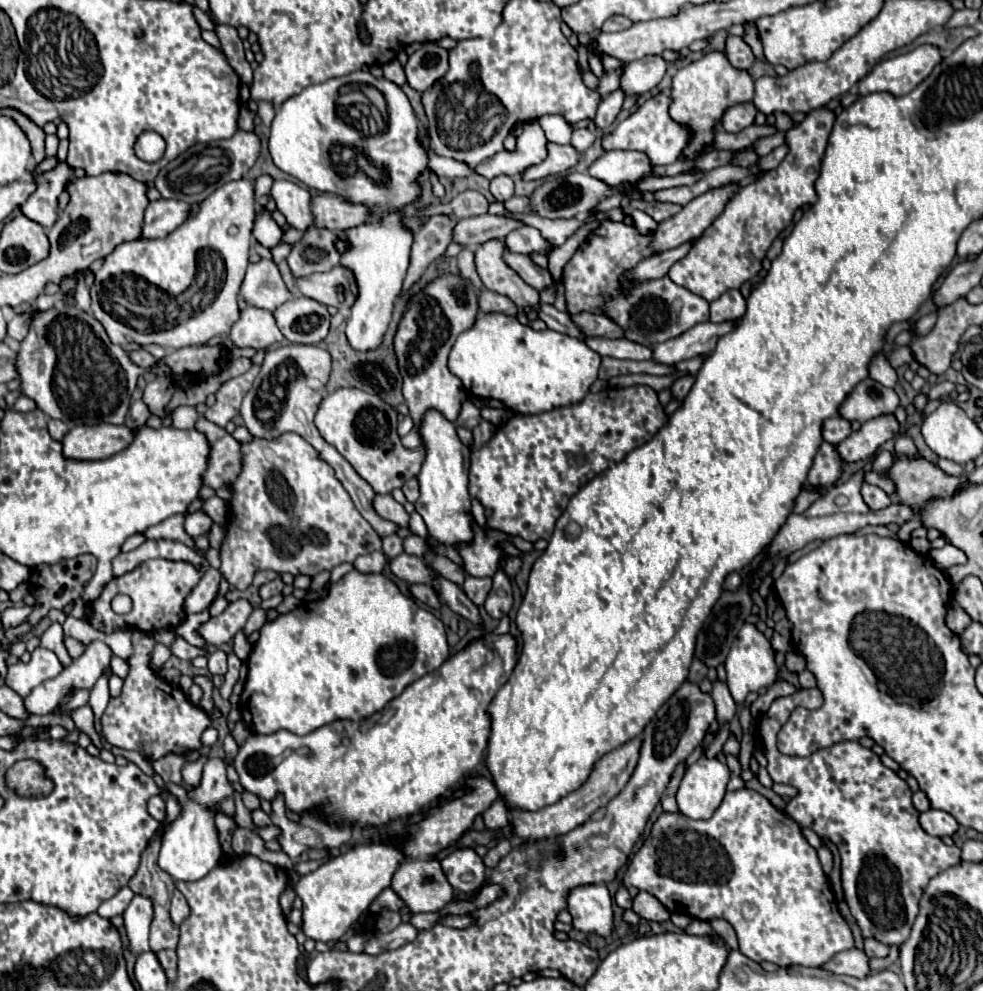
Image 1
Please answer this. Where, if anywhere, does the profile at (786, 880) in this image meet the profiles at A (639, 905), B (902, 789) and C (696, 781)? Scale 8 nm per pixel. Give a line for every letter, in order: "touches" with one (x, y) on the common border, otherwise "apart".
A: touches (657, 899)
B: touches (792, 819)
C: touches (699, 818)

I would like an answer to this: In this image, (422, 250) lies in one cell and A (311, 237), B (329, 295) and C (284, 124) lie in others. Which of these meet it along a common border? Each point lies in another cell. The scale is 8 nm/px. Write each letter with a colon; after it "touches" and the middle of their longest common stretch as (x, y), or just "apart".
A: apart
B: apart
C: touches (409, 261)

